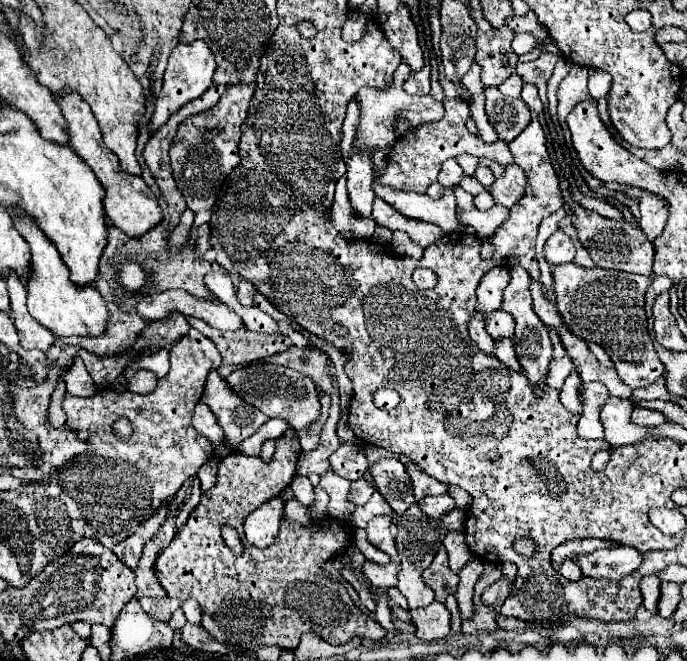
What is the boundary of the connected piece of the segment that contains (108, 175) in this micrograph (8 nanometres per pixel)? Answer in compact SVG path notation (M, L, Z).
M65 93L65 95L55 95L57 105L61 107L61 113L67 121L67 131L69 131L69 145L83 157L87 159L87 165L93 169L95 177L99 179L99 183L105 189L105 197L103 197L103 207L105 207L105 215L109 219L111 225L119 227L121 231L125 231L131 237L139 237L143 233L147 233L153 225L157 225L161 221L161 209L159 203L155 199L155 195L151 193L151 189L145 185L145 181L137 175L125 173L119 165L119 159L115 153L111 153L101 137L101 131L97 127L97 119L93 117L89 105L81 99L81 95L77 93Z

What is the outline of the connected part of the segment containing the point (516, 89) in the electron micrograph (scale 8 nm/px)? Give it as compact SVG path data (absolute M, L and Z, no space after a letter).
M513 73L513 75L499 87L499 91L505 93L505 95L509 95L509 97L519 97L521 87L523 87L523 79L521 79L517 73Z

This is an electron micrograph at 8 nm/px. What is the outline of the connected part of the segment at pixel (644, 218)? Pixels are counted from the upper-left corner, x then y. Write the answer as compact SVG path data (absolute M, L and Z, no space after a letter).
M609 183L607 187L611 189L621 189L633 197L639 199L639 209L641 209L641 229L645 229L645 235L655 239L665 223L667 223L667 203L663 197L659 195L651 195L651 193L645 193L645 191L639 191L639 189L623 189L623 187L617 187L615 183Z

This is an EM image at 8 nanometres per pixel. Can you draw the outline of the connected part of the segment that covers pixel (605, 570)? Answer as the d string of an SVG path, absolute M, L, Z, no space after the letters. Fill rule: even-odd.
M631 545L597 549L589 555L577 555L573 559L579 561L583 575L595 579L611 579L611 581L621 581L623 577L633 573L643 561L641 551L633 549Z

